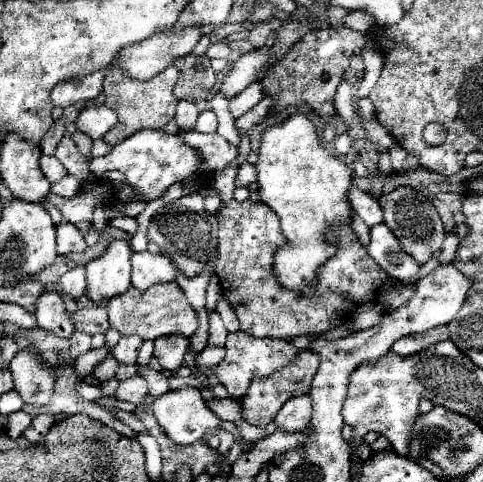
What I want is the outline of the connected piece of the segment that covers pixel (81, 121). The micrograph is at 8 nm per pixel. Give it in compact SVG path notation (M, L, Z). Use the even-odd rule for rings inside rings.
M87 105L79 111L79 117L75 121L77 129L91 139L101 139L113 125L117 123L115 111L105 105Z

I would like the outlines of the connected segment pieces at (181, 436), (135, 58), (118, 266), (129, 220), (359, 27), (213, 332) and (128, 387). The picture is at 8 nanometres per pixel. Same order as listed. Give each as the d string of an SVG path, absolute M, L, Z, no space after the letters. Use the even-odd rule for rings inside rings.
M195 387L167 391L155 399L153 415L165 435L177 445L191 445L203 439L207 429L219 425L219 419L205 407L201 391Z
M185 27L181 33L159 33L147 37L119 55L117 67L135 79L151 79L169 67L177 57L189 55L201 37L199 27Z
M111 239L101 257L87 263L87 297L93 303L107 303L111 297L127 291L131 279L131 249L127 241Z
M118 215L115 219L110 221L110 225L125 231L133 237L137 233L137 220L134 217L127 217L127 215Z
M351 11L344 19L345 26L355 31L365 33L374 24L374 18L366 11Z
M213 313L209 317L209 345L225 345L225 337L227 337L227 329L219 317L219 313Z
M135 375L135 377L131 377L131 379L121 381L115 395L117 395L119 401L129 401L129 403L135 403L135 405L137 405L147 393L149 393L147 381L145 381L141 375Z

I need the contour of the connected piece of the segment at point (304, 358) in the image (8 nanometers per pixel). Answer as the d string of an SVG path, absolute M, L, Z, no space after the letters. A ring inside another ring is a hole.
M301 349L295 357L295 361L291 361L287 367L275 371L269 377L255 377L249 385L247 395L241 399L241 415L249 425L255 427L267 427L277 411L283 407L285 401L289 401L291 397L299 397L299 395L307 395L309 387L311 387L311 379L317 371L317 353L311 349Z

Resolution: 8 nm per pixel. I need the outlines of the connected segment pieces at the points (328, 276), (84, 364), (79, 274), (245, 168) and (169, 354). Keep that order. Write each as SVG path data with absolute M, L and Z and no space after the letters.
M229 201L221 203L219 207L219 259L215 265L215 273L221 283L223 297L231 303L231 307L237 313L237 319L241 323L241 331L253 335L253 337L279 337L279 339L289 339L297 335L307 335L307 333L327 333L337 327L349 327L355 331L375 327L381 323L383 317L399 309L401 305L407 303L415 295L415 285L401 285L397 279L389 277L373 257L369 255L367 247L359 243L357 233L353 231L351 225L339 223L339 227L333 227L331 231L325 233L329 241L335 243L335 255L329 257L319 269L317 269L317 279L311 285L311 289L301 289L301 291L289 291L285 289L275 275L275 253L279 247L287 243L281 227L279 227L279 217L265 205L265 203L255 203L255 201Z
M99 347L99 349L89 349L75 361L75 373L77 375L89 375L105 357L109 357L109 347Z
M77 265L71 271L67 271L59 279L59 285L61 285L61 291L67 293L69 297L73 297L73 299L81 297L85 293L85 267Z
M243 163L241 167L239 167L239 175L237 175L237 181L235 181L235 185L237 187L241 187L241 185L251 185L251 183L255 183L257 181L257 169L251 165L251 163Z
M164 335L155 339L155 357L159 359L161 367L175 373L183 365L183 355L189 349L189 339L181 335Z

